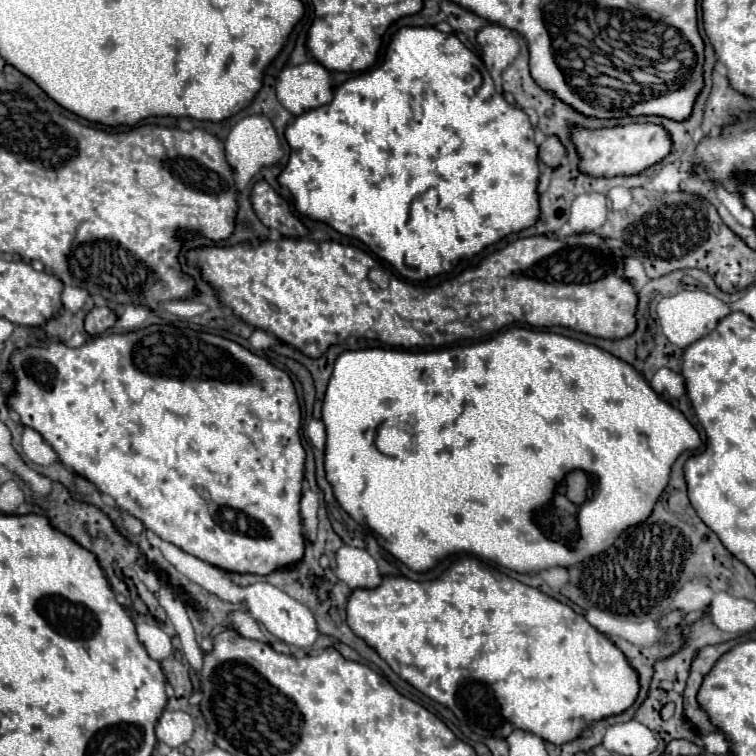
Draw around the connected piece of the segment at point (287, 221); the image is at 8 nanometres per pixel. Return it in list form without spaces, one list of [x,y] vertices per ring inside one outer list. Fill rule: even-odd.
[[[258,181],[252,189],[252,205],[258,215],[258,219],[270,227],[276,229],[282,237],[294,237],[304,239],[308,237],[308,227],[302,225],[302,221],[290,211],[290,205],[276,195],[276,191],[266,183]]]

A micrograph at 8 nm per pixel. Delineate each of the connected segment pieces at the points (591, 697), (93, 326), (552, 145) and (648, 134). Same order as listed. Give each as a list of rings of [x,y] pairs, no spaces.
[[[476,557],[458,559],[432,583],[384,577],[376,589],[356,589],[346,605],[346,621],[400,679],[448,707],[474,733],[484,737],[508,739],[512,731],[522,729],[554,745],[564,745],[578,739],[588,723],[624,713],[640,693],[638,671],[584,615]]]
[[[94,307],[88,315],[86,315],[86,333],[88,335],[102,335],[104,331],[108,331],[112,325],[116,323],[116,315],[108,309],[108,307]]]
[[[550,135],[548,139],[544,139],[544,143],[540,145],[540,153],[538,153],[540,161],[544,161],[550,167],[558,167],[560,161],[566,157],[566,149],[560,143],[560,139],[556,135]]]
[[[632,123],[612,129],[598,129],[598,131],[586,131],[586,129],[574,129],[572,141],[582,157],[580,171],[594,175],[594,177],[616,177],[616,175],[636,175],[660,159],[664,159],[672,143],[666,135],[666,131],[660,125],[652,123]]]

